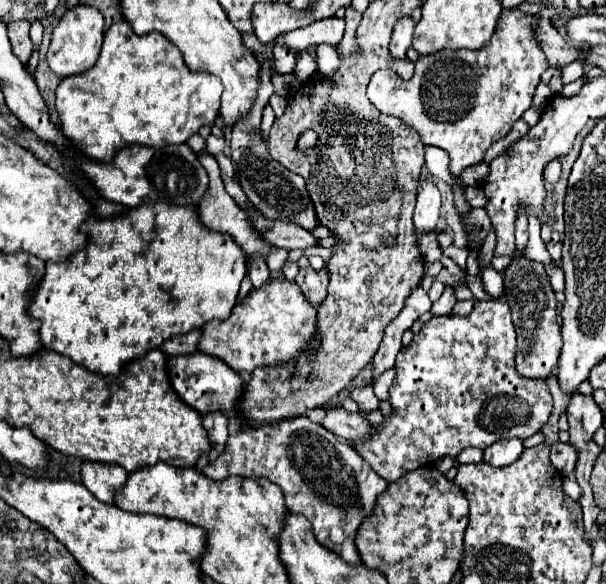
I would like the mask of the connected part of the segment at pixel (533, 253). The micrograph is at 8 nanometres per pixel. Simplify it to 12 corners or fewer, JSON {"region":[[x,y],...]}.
{"region":[[529,215],[529,245],[525,253],[543,265],[560,266],[553,261],[543,239],[541,223]]}

